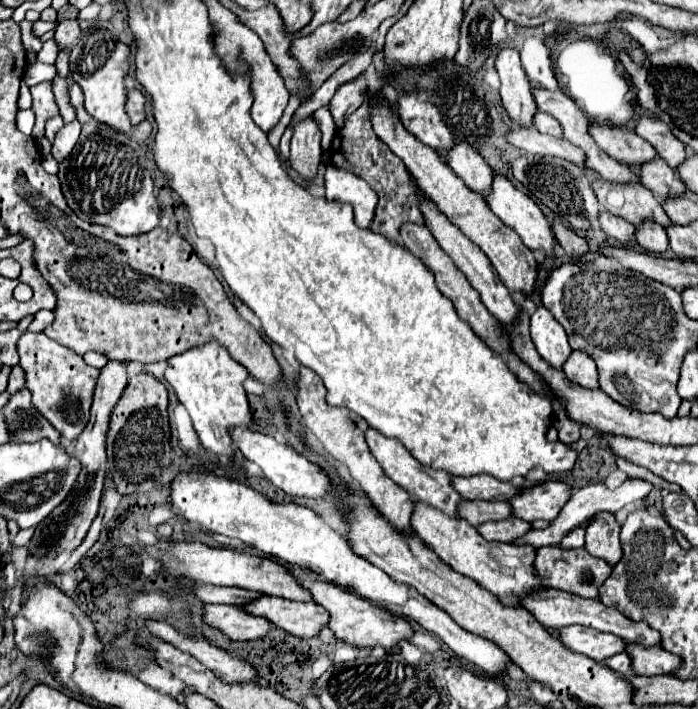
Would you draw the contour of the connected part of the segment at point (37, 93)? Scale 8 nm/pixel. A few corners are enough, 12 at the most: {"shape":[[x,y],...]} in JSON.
{"shape":[[52,83],[30,88],[36,113],[34,139],[44,137],[46,121],[60,115]]}

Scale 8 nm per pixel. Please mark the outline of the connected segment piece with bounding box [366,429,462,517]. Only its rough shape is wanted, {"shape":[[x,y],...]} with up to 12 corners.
{"shape":[[366,441],[394,483],[458,517],[462,497],[446,471],[420,465],[400,441]]}

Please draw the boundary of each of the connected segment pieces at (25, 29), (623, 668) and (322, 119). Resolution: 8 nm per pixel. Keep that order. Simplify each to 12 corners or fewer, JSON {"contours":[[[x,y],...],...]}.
{"contours":[[[24,19],[22,27],[22,43],[26,53],[40,51],[43,42],[32,37],[32,23]],[[626,651],[606,659],[622,677],[632,675],[632,657]],[[328,105],[312,117],[322,133],[322,147],[328,149],[334,137],[334,119]]]}

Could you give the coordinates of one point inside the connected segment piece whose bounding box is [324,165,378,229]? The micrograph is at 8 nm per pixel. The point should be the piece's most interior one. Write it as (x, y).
(342, 186)

